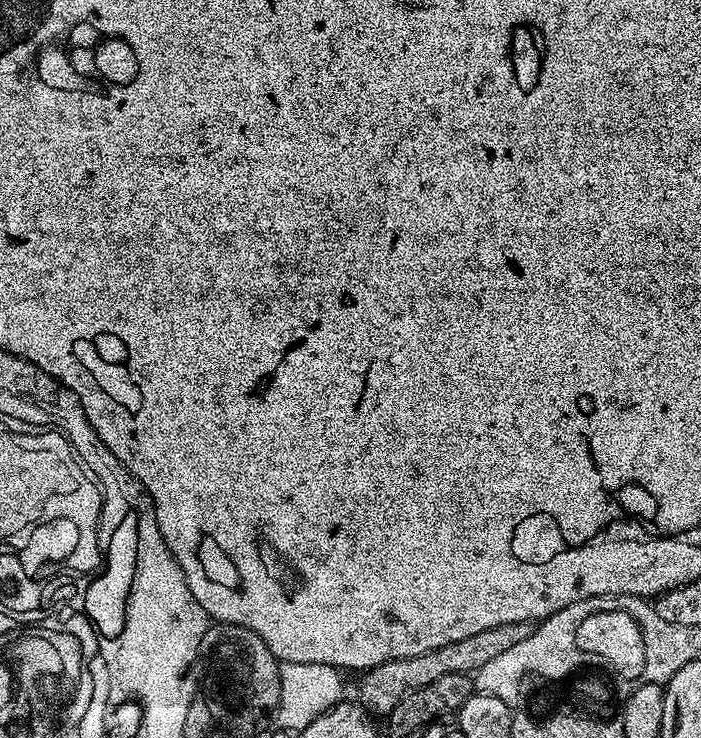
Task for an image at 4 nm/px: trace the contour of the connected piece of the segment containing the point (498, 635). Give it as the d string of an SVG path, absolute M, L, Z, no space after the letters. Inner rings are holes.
M514 622L506 626L496 626L494 630L482 630L482 634L474 634L470 638L462 638L462 642L450 642L450 646L438 646L438 650L430 650L426 654L411 656L409 660L391 660L367 669L360 680L359 707L373 717L387 717L389 712L402 702L408 692L418 690L422 686L430 686L430 682L438 682L438 678L446 678L448 674L475 674L486 662L498 658L510 646L516 646L525 638L530 638L533 625L529 622Z

